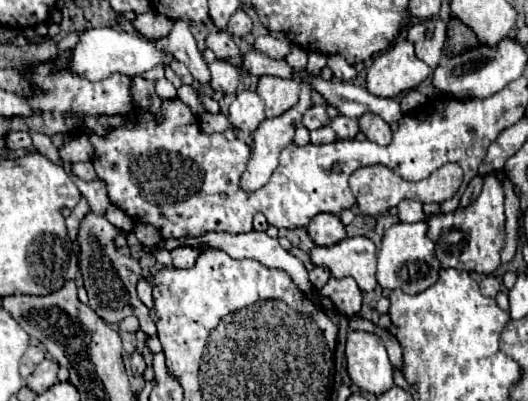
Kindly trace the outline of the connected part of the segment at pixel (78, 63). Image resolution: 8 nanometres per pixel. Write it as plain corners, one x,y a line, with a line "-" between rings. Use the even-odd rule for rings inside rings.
106,26
106,28
82,30
80,40
72,48
72,60
68,60
66,64
56,64
54,60
50,60
50,66
52,66
52,72
66,68
66,70
80,74
82,78
86,78
90,82
98,82
112,74
124,74
130,78
140,76
140,74
152,70
154,66
162,64
168,56
170,56
168,52
164,52
156,46
156,40
148,40
146,36
142,36
138,32
126,32
126,30
118,30
116,26

